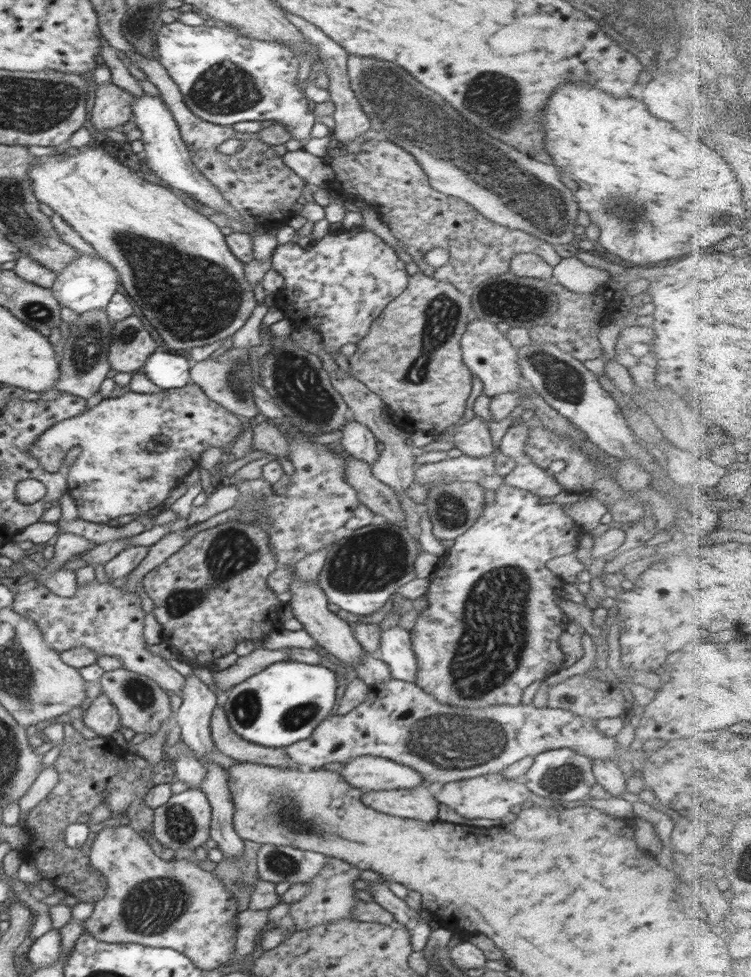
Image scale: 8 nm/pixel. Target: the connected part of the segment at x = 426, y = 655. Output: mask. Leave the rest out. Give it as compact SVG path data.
M505 482L494 491L494 500L485 504L481 514L467 532L455 539L450 552L440 558L438 568L430 573L431 584L425 594L428 607L419 613L410 631L419 667L415 683L440 704L470 709L496 704L516 706L532 682L565 668L565 655L558 643L568 624L558 606L564 581L549 570L548 563L576 551L584 533L558 503Z

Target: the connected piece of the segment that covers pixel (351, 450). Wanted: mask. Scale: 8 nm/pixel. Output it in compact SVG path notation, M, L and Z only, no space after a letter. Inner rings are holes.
M350 419L343 430L341 444L348 454L368 463L371 467L375 460L379 457L379 452L376 450L377 438L374 433L361 422Z

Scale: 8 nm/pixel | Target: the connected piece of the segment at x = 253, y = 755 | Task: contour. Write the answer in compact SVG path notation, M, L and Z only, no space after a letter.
M220 705L214 707L209 727L216 748L229 758L234 758L239 762L271 767L286 768L295 766L294 762L285 753L284 747L262 746L238 736L229 725L226 711Z

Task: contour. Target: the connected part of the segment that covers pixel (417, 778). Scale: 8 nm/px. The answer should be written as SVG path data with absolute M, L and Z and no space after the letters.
M359 756L342 764L344 769L340 774L343 779L364 792L416 788L429 784L417 770L380 756Z

